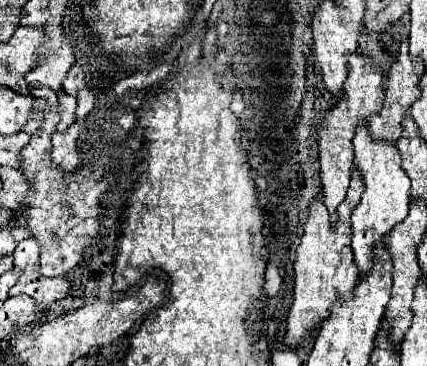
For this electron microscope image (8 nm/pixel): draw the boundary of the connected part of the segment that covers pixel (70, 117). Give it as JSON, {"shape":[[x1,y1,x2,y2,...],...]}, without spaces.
{"shape":[[58,92,56,96,58,96,58,108,60,108,60,122,58,122,57,131,64,133,76,122,74,112,76,112,78,100,66,92]]}

